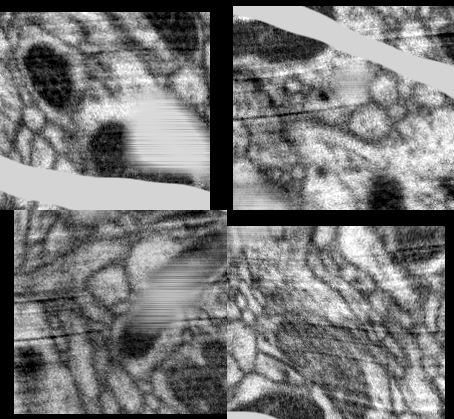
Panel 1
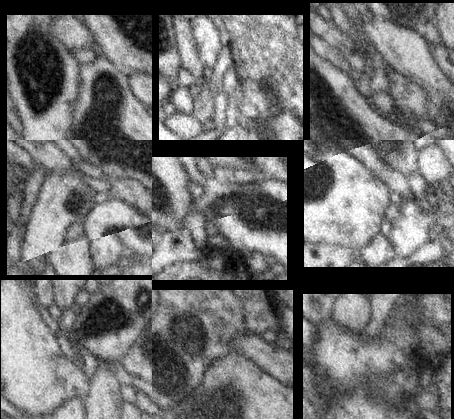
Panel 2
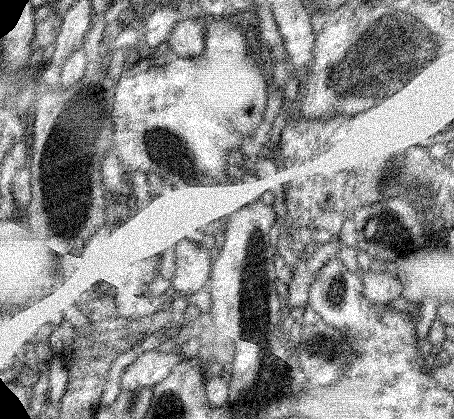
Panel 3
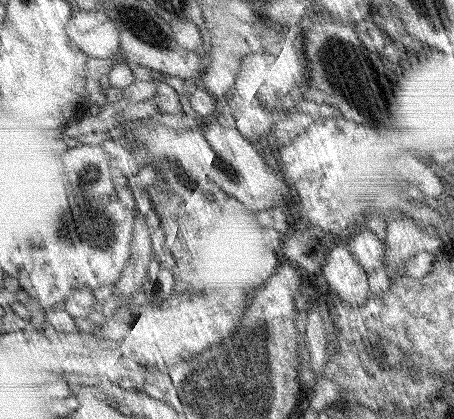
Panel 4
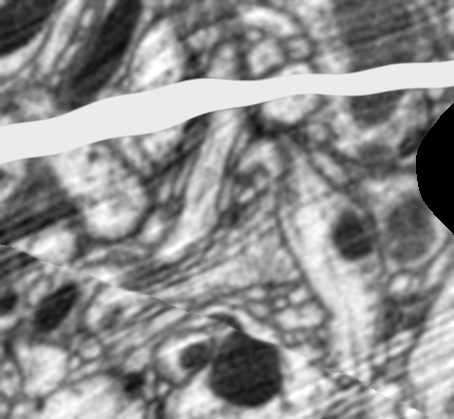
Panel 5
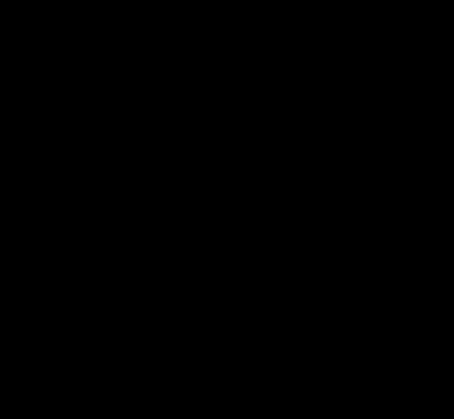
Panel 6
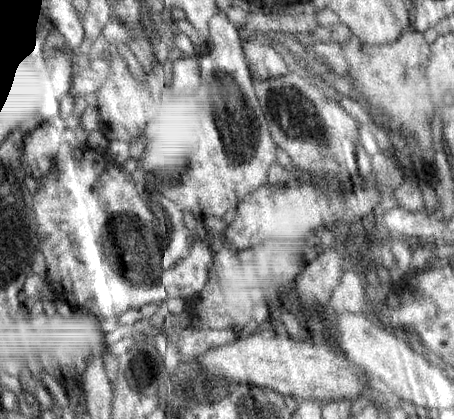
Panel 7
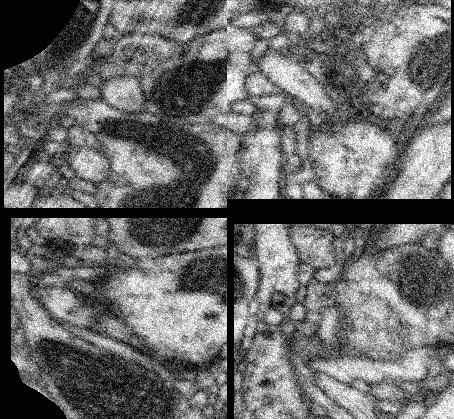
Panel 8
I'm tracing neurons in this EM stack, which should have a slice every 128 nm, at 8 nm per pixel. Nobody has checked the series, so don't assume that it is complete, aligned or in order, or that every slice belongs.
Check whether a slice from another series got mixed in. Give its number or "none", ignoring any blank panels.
none

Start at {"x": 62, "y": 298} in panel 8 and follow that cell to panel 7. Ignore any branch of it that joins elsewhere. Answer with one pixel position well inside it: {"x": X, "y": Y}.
{"x": 39, "y": 149}

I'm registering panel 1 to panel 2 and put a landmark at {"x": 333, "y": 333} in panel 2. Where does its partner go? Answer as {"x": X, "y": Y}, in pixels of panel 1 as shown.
{"x": 344, "y": 161}

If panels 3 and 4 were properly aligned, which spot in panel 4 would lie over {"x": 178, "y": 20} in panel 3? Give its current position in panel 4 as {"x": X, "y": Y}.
{"x": 391, "y": 241}

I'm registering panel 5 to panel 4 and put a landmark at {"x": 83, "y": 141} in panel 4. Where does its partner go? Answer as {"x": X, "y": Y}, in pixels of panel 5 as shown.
{"x": 159, "y": 369}

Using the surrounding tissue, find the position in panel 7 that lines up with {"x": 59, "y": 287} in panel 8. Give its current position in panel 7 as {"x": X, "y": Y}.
{"x": 67, "y": 141}

